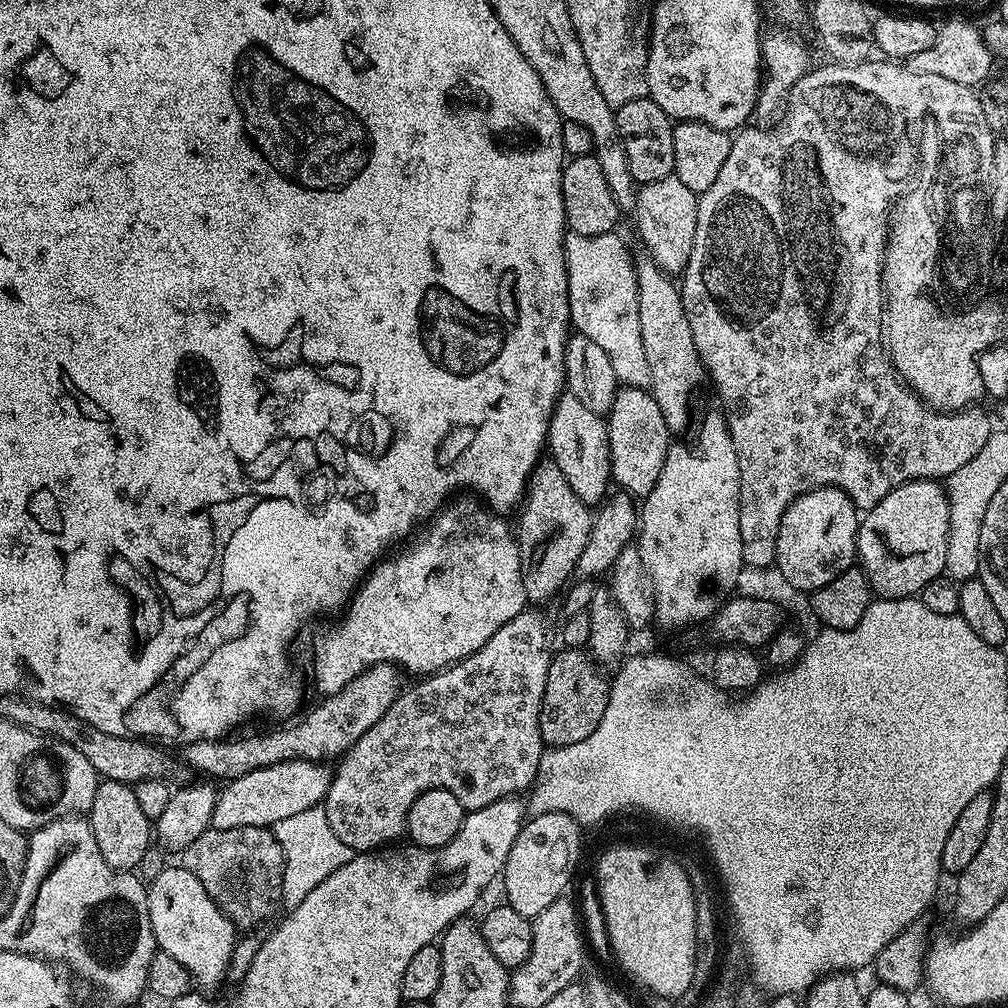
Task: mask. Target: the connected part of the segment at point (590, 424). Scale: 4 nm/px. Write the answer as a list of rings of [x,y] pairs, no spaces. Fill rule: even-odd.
[[[565,390],[558,398],[548,427],[546,448],[550,459],[562,470],[562,474],[566,474],[566,482],[570,482],[570,488],[574,490],[574,494],[578,494],[578,498],[582,498],[584,504],[599,505],[609,495],[612,459],[605,417],[589,410],[579,398],[574,398],[572,392]]]

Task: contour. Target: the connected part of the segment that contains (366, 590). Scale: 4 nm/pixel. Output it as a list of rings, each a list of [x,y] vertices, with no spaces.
[[[453,499],[447,507],[432,517],[427,527],[423,529],[425,532],[421,534],[420,541],[417,544],[410,545],[405,552],[400,552],[397,556],[389,555],[387,558],[381,559],[364,577],[360,587],[352,593],[351,600],[348,601],[343,609],[342,615],[339,617],[339,619],[341,618],[340,624],[334,625],[329,632],[322,633],[317,638],[316,645],[312,648],[312,680],[316,683],[317,690],[322,692],[320,694],[340,692],[351,680],[358,678],[358,674],[362,674],[368,668],[373,668],[379,664],[394,664],[401,670],[409,668],[412,672],[424,672],[420,674],[443,672],[444,669],[451,668],[454,664],[459,664],[467,656],[473,656],[482,645],[490,642],[490,638],[494,638],[494,634],[498,634],[498,630],[502,630],[502,626],[506,626],[506,622],[510,622],[510,618],[514,618],[519,612],[525,611],[526,597],[522,586],[520,546],[517,537],[514,535],[513,525],[511,528],[504,521],[507,519],[501,513],[491,511],[488,505],[479,499],[471,499]]]

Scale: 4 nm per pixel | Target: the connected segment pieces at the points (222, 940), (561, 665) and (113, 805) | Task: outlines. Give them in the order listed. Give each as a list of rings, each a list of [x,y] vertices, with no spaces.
[[[165,866],[162,874],[147,885],[147,890],[150,926],[154,930],[157,949],[170,954],[170,958],[182,965],[201,989],[223,985],[238,941],[238,929],[212,901],[210,894],[206,894],[206,886],[182,866]]]
[[[564,648],[552,656],[540,707],[540,739],[549,749],[574,746],[574,742],[590,738],[598,722],[602,722],[610,680],[600,672],[601,665],[584,648]]]
[[[101,779],[96,785],[94,802],[86,819],[92,825],[94,842],[98,842],[98,850],[102,850],[102,858],[110,866],[121,870],[135,869],[142,862],[142,854],[150,847],[154,832],[146,814],[142,814],[138,806],[138,798],[134,798],[134,787],[122,782]]]

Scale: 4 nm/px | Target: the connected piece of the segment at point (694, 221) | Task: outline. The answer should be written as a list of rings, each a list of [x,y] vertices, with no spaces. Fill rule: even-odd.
[[[673,174],[658,178],[658,182],[639,185],[634,213],[636,228],[644,242],[647,255],[663,272],[680,274],[690,262],[690,250],[694,250],[694,230],[698,230],[698,194],[678,182]]]

